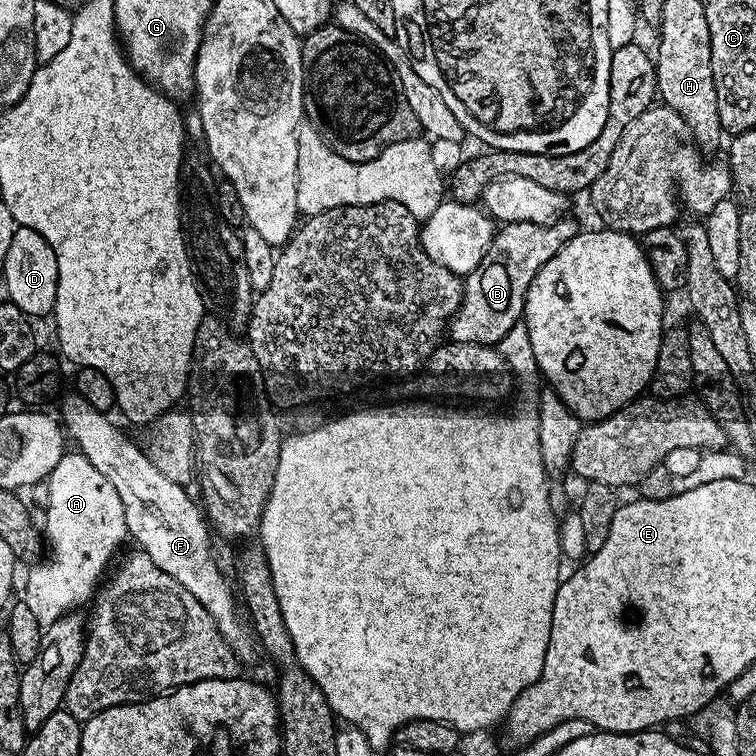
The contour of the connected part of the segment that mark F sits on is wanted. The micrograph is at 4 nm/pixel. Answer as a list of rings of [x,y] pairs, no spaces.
[[[78,394],[71,395],[64,400],[62,426],[71,441],[73,438],[77,443],[75,445],[78,447],[78,451],[90,462],[90,466],[94,466],[94,470],[98,470],[98,474],[103,474],[110,481],[110,486],[114,486],[114,490],[118,490],[118,498],[122,498],[122,514],[126,514],[129,537],[140,543],[137,545],[148,555],[150,562],[154,562],[154,566],[158,566],[158,570],[170,574],[170,578],[174,578],[174,582],[186,586],[186,590],[190,590],[190,594],[194,594],[194,598],[198,598],[198,602],[202,602],[202,606],[206,606],[210,618],[214,618],[214,622],[222,636],[226,638],[226,642],[236,651],[237,657],[241,661],[247,662],[252,656],[254,640],[249,629],[245,625],[245,629],[240,625],[240,616],[236,613],[238,600],[234,595],[233,585],[232,588],[228,585],[227,578],[220,573],[220,568],[216,565],[216,556],[212,553],[214,536],[210,531],[210,524],[201,505],[192,501],[192,496],[188,493],[189,489],[185,485],[166,478],[166,475],[162,474],[158,466],[155,465],[151,455],[147,451],[143,452],[138,445],[131,444],[127,434],[118,425],[111,424],[105,413],[90,406],[90,402],[86,402]]]

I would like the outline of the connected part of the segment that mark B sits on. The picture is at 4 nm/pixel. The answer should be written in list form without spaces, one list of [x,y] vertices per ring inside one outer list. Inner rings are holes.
[[[561,218],[551,224],[514,222],[503,225],[492,237],[482,262],[469,276],[463,277],[464,297],[446,329],[451,343],[499,345],[513,326],[521,323],[526,294],[538,270],[542,270],[542,266],[546,266],[546,262],[550,262],[550,258],[554,258],[554,254],[558,254],[558,250],[562,250],[577,231],[578,225],[572,218]]]

